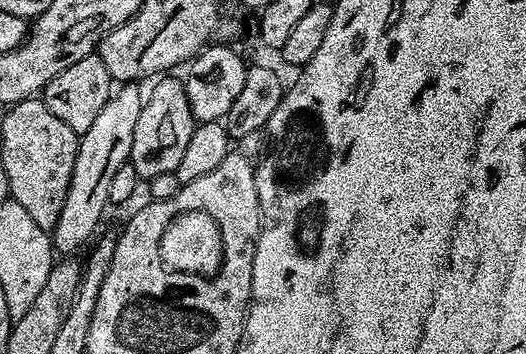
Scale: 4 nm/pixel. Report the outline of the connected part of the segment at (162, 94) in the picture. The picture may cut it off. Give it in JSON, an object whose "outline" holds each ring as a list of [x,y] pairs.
{"outline":[[[163,75],[154,82],[151,93],[146,94],[141,111],[141,119],[137,119],[137,128],[133,131],[133,147],[129,163],[137,171],[140,179],[150,179],[157,175],[173,173],[181,163],[185,147],[189,144],[189,135],[193,135],[196,119],[189,107],[187,86],[175,75]]]}

